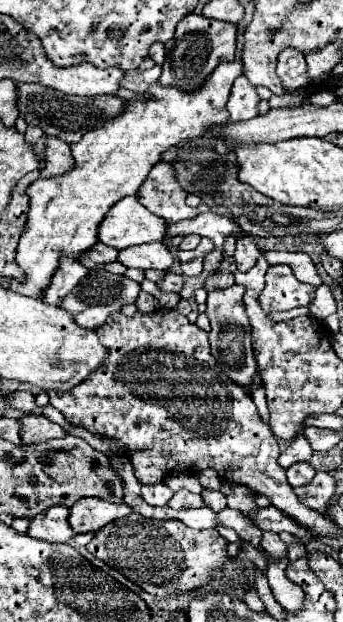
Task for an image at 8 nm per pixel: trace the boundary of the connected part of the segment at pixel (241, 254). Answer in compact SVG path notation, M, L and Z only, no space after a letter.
M242 238L242 242L236 242L236 250L234 250L234 260L236 260L236 266L238 270L246 272L250 270L258 258L260 258L260 248L250 240L250 238Z

